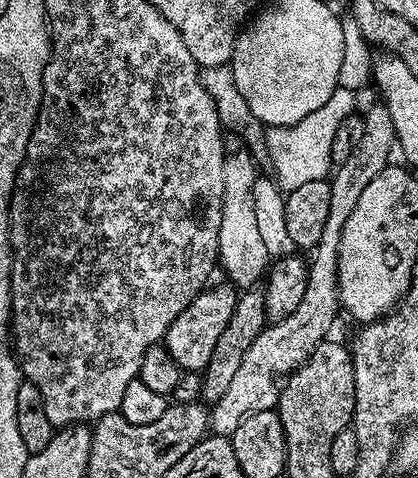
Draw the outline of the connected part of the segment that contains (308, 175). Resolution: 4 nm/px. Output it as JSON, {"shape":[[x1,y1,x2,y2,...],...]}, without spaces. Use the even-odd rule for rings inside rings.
{"shape":[[337,86,328,101,314,110,314,114,308,114,302,122,294,122,294,126,267,129,266,146,273,160,274,180,285,193,298,190,298,186,306,182,323,180,333,171,334,134,338,134,338,126,342,126,344,119,357,111,356,98,355,91]]}

